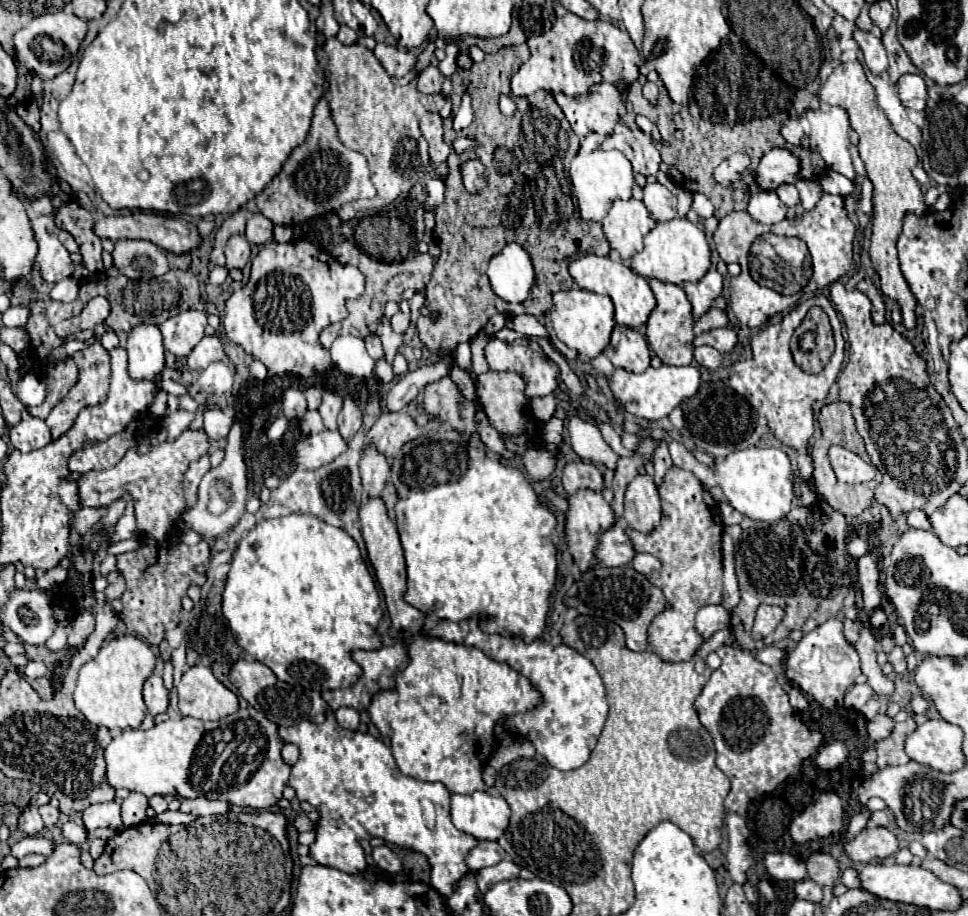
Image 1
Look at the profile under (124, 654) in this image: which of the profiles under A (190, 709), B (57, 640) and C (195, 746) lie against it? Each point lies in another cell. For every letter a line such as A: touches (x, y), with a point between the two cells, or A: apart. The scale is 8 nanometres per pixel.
A: apart
B: apart
C: touches (128, 728)

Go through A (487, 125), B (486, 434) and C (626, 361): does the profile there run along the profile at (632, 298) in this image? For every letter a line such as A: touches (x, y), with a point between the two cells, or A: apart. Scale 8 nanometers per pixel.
A: touches (577, 258)
B: apart
C: touches (628, 326)

